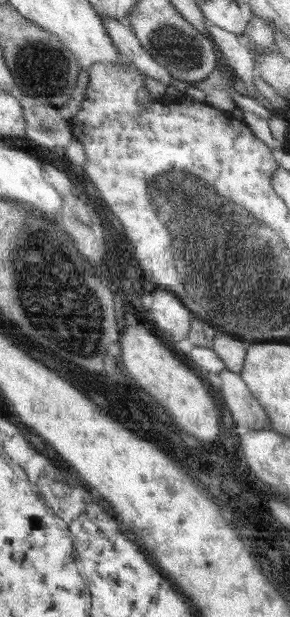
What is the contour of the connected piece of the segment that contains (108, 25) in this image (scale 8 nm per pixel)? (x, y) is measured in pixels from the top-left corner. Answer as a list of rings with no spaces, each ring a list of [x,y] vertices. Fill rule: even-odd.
[[[102,18],[106,33],[112,38],[113,44],[117,46],[122,56],[126,56],[146,77],[158,79],[168,86],[172,85],[174,77],[142,47],[141,41],[135,36],[130,25],[116,18]]]

